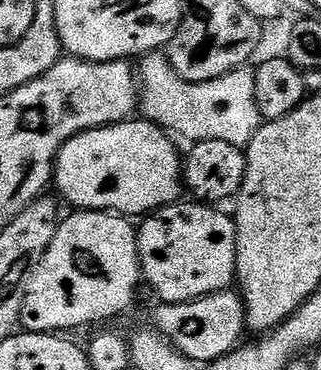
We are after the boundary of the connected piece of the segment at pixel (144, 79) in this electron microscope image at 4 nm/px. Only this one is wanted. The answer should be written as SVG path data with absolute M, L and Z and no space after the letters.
M153 53L143 56L138 63L138 111L147 122L169 132L177 131L182 138L192 139L193 144L226 141L244 149L262 122L260 110L254 101L255 80L255 70L246 66L234 69L214 81L187 83L172 72L163 54Z

